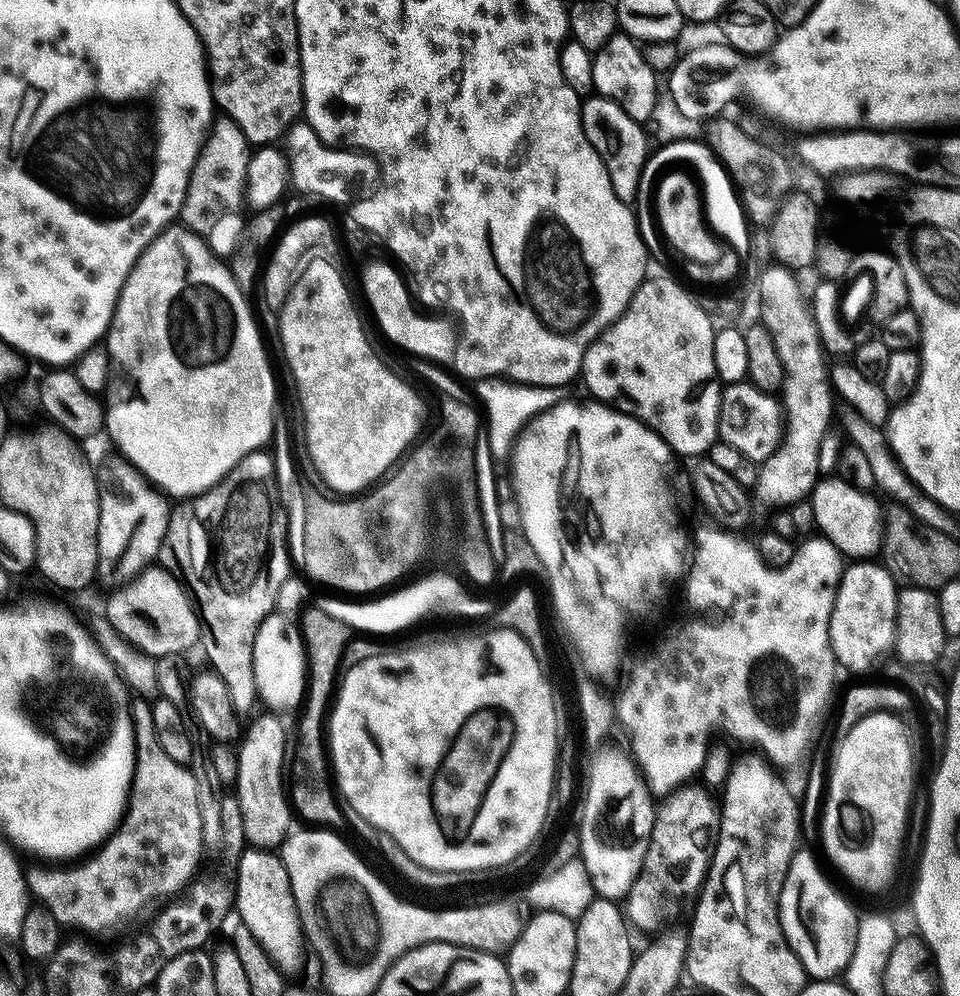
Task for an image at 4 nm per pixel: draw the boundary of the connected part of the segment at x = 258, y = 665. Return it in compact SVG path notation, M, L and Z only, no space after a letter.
M273 610L258 626L258 634L254 638L254 682L256 694L261 701L269 704L269 709L301 707L306 696L306 657L304 655L304 638L300 634L300 625L291 615Z

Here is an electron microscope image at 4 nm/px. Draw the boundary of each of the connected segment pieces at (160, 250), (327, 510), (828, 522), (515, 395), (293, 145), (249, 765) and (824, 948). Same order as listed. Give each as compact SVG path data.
M169 226L159 232L146 246L146 250L136 259L136 265L130 270L126 282L120 291L112 321L106 333L106 351L110 365L108 387L102 396L104 405L103 431L108 432L112 444L148 484L155 486L169 497L191 498L213 488L242 458L252 452L261 451L273 439L272 414L277 411L276 376L272 373L272 364L268 361L268 352L264 349L264 340L260 337L260 328L252 317L249 297L238 290L234 282L232 269L223 259L217 258L208 245L196 233L183 226Z
M412 448L412 451L416 453L416 456L413 456L410 451L407 453L412 457L412 460L404 456L405 460L408 461L408 464L404 463L402 460L399 461L402 466L402 470L398 470L398 476L394 480L389 477L385 477L380 483L377 483L374 487L374 490L369 489L361 492L359 495L354 496L339 496L339 495L328 495L321 490L322 481L319 478L313 478L307 473L307 465L303 457L294 458L295 466L295 487L302 491L303 501L301 505L291 505L287 509L288 514L288 550L290 553L290 560L293 565L296 564L301 568L303 575L307 577L309 581L314 582L317 580L320 584L325 584L325 589L334 590L336 588L376 588L376 584L388 584L388 580L396 580L396 576L400 576L400 572L408 572L408 568L412 568L412 564L416 564L416 560L420 560L420 556L424 556L424 544L428 544L428 515L426 514L426 509L430 506L427 503L427 491L425 491L426 482L431 480L440 480L440 474L442 467L440 464L439 452L432 452L432 448L424 448L424 452L417 452L415 448Z
M842 478L817 479L810 493L810 503L816 519L815 527L821 528L823 539L829 540L845 558L872 558L881 551L884 539L882 508L876 505L875 495L860 492Z
M489 378L475 381L476 396L480 399L479 407L482 409L483 419L488 419L486 431L489 438L489 450L492 459L496 462L507 461L516 446L516 439L520 431L528 425L540 412L550 410L550 406L560 404L569 399L570 392L567 387L547 388L533 384L518 384L507 378Z
M307 122L293 124L286 133L287 140L286 155L290 184L293 189L296 187L300 192L321 196L332 204L348 206L354 200L352 191L360 192L356 194L364 194L377 183L378 165L371 156L359 150L345 150L339 146L324 144Z
M279 715L260 716L244 732L244 741L236 752L234 794L242 810L244 839L251 847L265 850L279 849L293 831L294 813L284 786L284 724Z
M797 850L790 866L786 870L786 878L778 889L778 907L780 910L780 925L788 945L794 950L796 957L802 962L805 973L812 980L831 980L839 977L847 969L852 957L852 944L856 940L857 913L852 913L848 900L824 877L820 864L804 850Z

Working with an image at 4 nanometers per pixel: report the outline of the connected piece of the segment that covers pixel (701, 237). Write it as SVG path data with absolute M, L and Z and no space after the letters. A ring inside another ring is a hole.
M672 172L669 176L664 174L659 177L654 188L655 223L660 226L661 234L668 239L669 246L685 261L715 262L721 254L722 244L705 219L701 185L689 176L684 172Z

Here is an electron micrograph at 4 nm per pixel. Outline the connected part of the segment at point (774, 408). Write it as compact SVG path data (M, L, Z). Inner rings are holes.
M750 382L729 384L720 393L719 439L734 450L742 450L746 458L763 462L778 450L784 438L784 409L781 401L771 392L763 392Z

